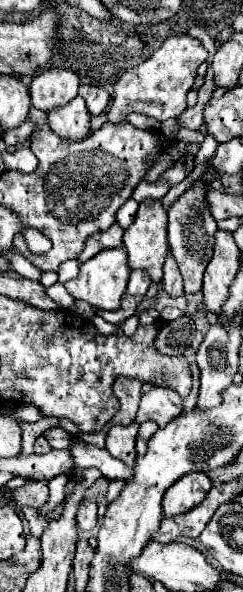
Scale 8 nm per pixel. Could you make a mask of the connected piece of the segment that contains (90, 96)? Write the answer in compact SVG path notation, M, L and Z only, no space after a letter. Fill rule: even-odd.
M80 86L80 96L86 100L86 106L90 110L92 116L98 116L104 112L104 108L110 102L110 94L104 88L96 88L96 86Z

